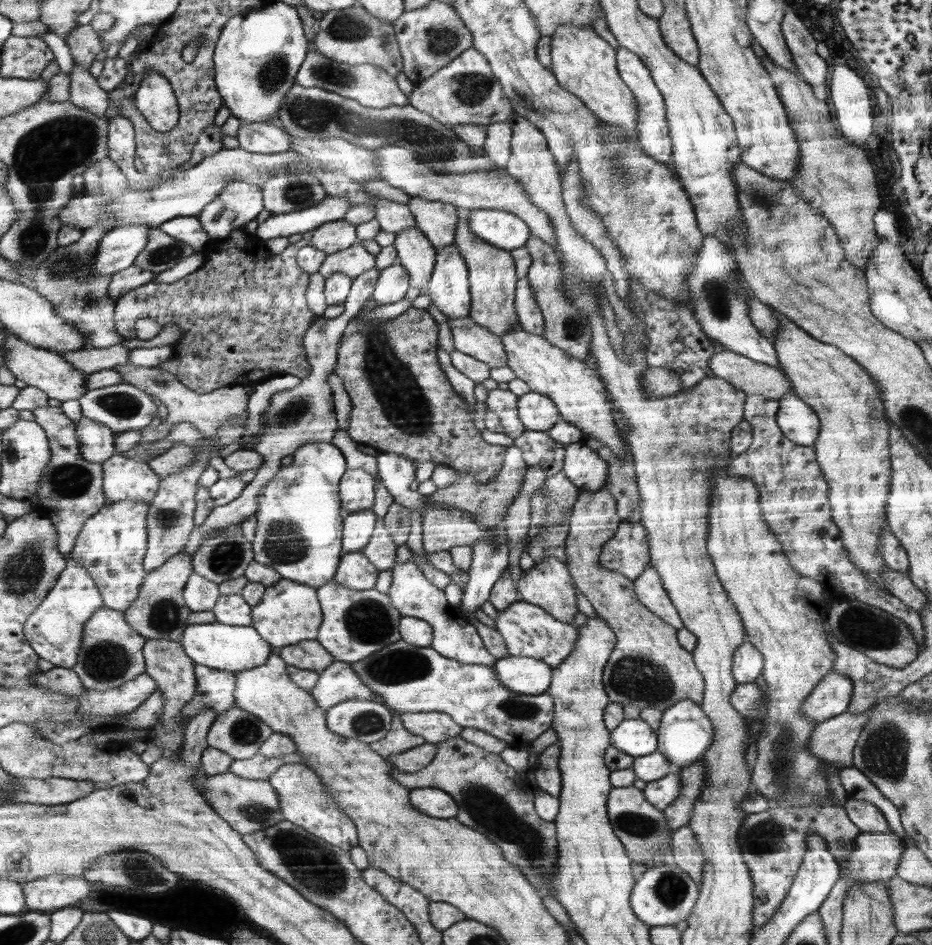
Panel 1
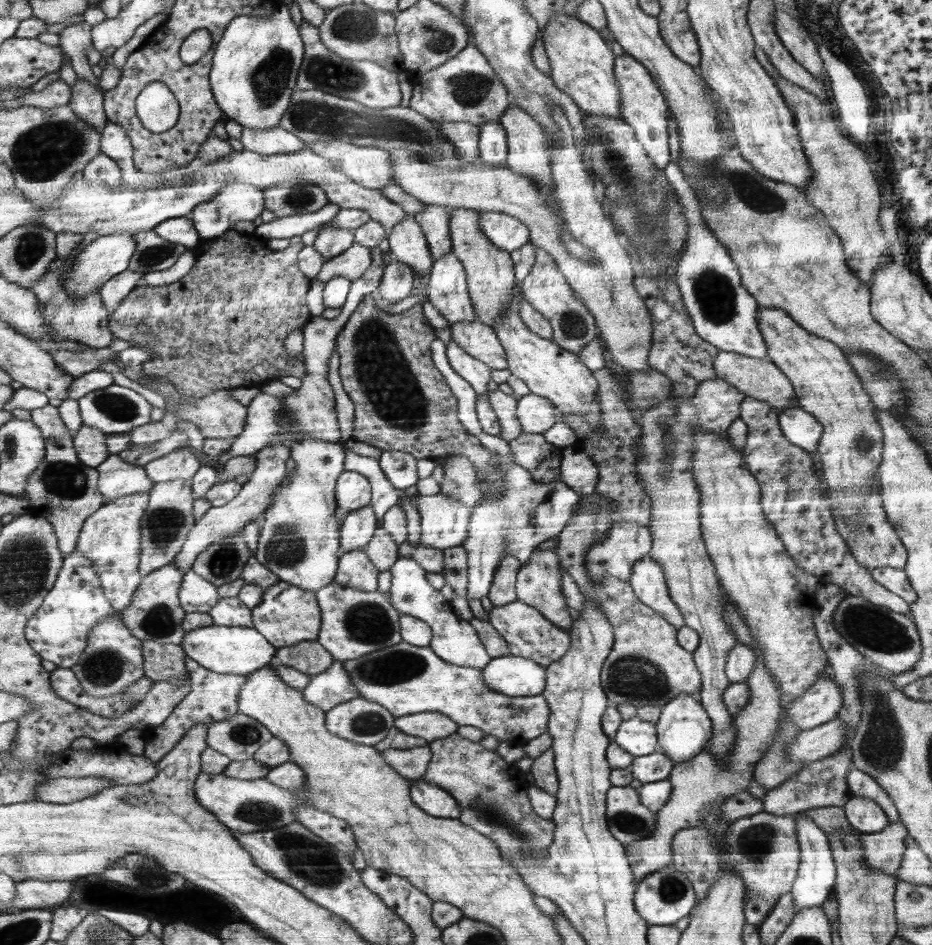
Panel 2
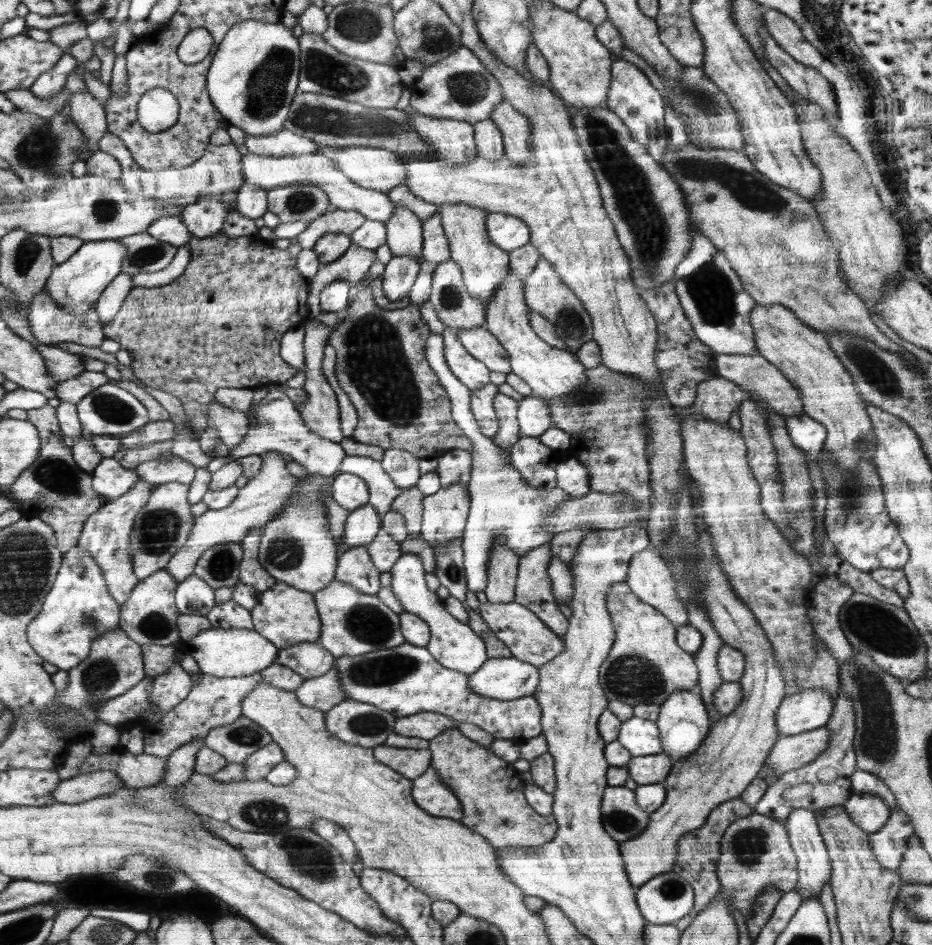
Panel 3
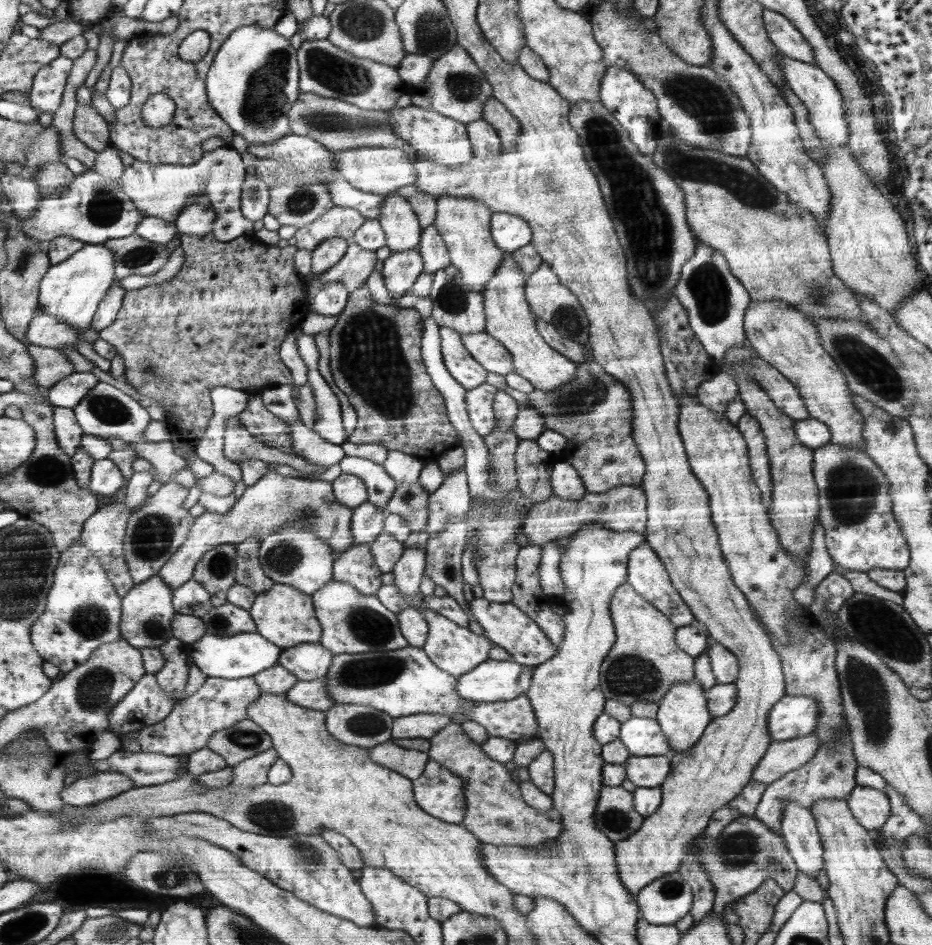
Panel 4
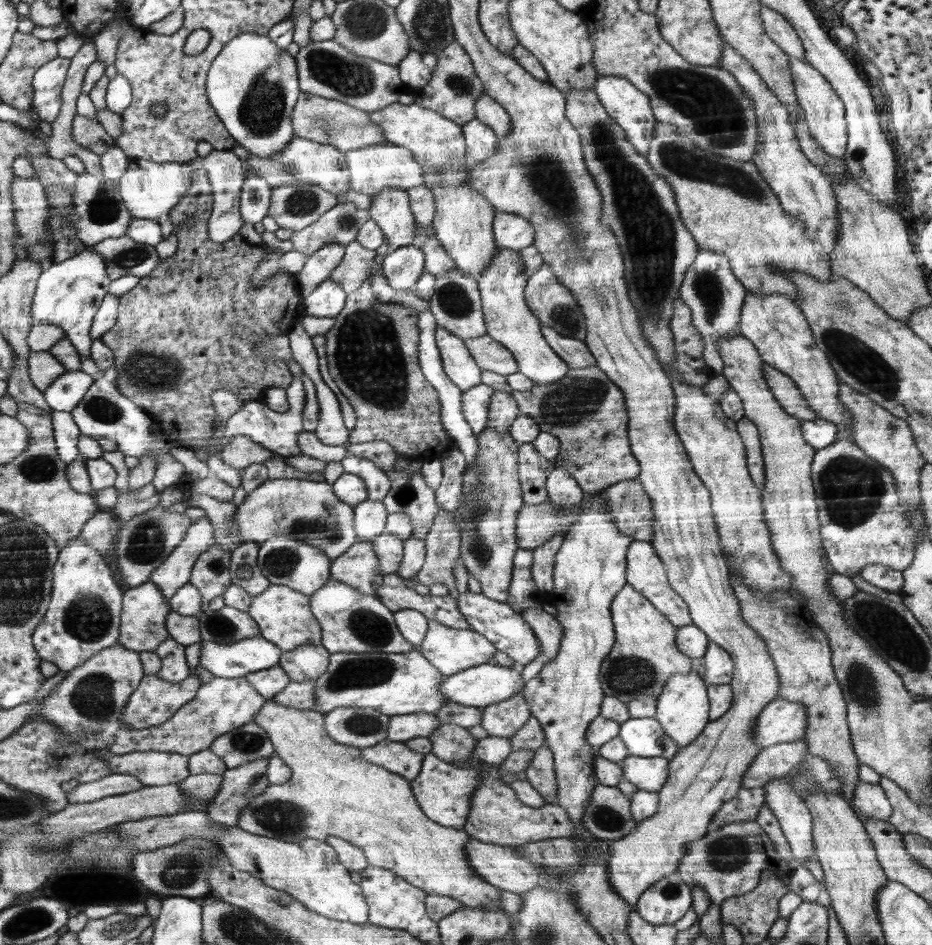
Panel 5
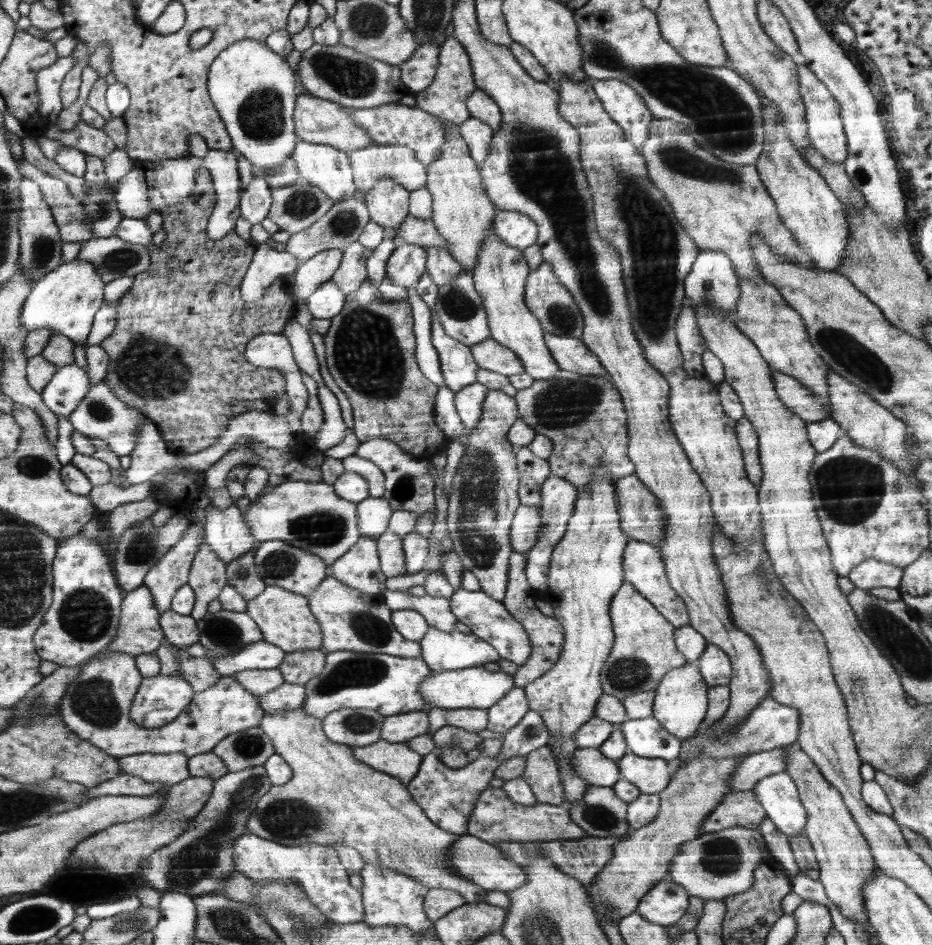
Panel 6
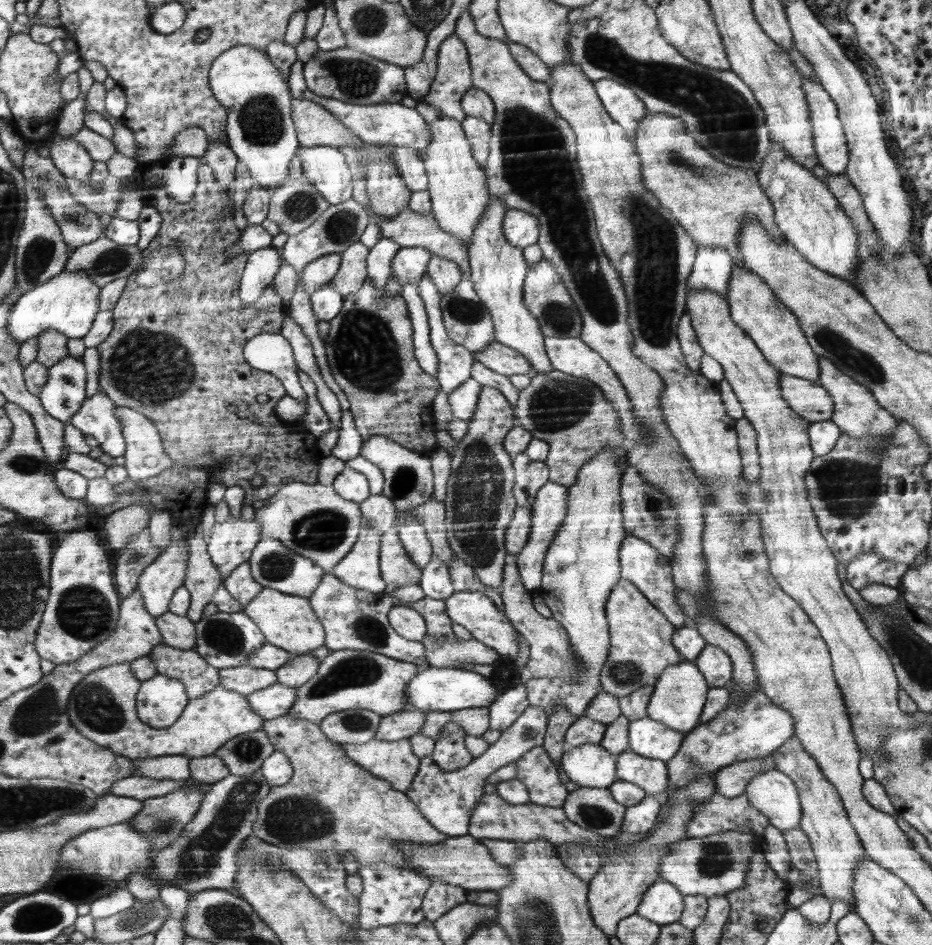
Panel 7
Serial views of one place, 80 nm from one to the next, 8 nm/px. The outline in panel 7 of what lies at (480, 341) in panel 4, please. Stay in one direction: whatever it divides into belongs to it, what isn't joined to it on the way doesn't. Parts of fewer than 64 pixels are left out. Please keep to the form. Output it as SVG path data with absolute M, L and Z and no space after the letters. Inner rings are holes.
M497 341L483 350L479 350L474 355L475 360L481 362L486 368L491 368L494 372L509 378L512 375L533 373L532 362L528 358L520 351Z

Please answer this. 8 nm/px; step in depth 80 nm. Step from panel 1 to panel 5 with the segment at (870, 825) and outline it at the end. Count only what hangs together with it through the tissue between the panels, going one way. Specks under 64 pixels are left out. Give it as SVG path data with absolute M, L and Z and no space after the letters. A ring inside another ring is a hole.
M858 782L852 804L855 814L863 821L878 819L888 821L892 808L884 789L879 784Z

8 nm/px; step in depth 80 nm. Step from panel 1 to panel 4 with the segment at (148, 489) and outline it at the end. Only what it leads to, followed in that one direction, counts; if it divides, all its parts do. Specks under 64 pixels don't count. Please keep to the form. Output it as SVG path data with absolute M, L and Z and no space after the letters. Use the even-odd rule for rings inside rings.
M109 458L94 459L88 486L91 491L105 496L114 496L121 486L126 486L127 482L117 463Z

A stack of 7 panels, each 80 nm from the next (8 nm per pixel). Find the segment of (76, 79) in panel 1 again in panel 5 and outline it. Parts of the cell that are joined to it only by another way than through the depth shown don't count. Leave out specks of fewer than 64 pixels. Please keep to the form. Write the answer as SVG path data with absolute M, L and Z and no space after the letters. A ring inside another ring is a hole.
M77 114L73 118L71 129L71 137L74 139L74 142L96 154L104 154L109 148L115 146L116 140L102 128L102 125L96 118L86 118Z

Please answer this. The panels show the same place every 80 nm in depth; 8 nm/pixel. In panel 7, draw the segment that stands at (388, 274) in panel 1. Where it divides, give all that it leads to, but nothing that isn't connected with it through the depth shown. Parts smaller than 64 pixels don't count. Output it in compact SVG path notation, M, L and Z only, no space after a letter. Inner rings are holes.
M420 246L400 247L392 262L392 276L398 278L398 283L405 287L406 284L416 284L427 275L431 253Z

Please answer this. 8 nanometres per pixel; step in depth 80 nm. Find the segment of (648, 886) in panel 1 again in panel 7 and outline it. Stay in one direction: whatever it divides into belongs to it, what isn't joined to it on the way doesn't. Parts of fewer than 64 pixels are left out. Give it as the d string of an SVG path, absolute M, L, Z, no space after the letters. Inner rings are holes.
M660 880L643 894L638 913L656 924L670 925L682 916L685 904L686 898L678 887Z

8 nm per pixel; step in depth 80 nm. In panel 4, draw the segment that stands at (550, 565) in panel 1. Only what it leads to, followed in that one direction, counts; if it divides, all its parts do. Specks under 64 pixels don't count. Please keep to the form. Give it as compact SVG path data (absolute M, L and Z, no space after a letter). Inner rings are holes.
M526 546L519 550L516 560L518 574L513 587L512 602L522 608L550 637L555 646L560 646L566 636L564 618L551 609L552 601L546 601L541 589L543 546Z

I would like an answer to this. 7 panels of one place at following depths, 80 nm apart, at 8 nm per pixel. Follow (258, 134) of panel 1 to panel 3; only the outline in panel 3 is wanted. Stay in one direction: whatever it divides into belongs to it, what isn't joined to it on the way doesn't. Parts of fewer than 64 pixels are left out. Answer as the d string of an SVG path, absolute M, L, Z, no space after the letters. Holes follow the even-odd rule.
M287 128L274 134L245 136L247 152L264 156L308 156L318 152L319 146L311 138L294 134Z

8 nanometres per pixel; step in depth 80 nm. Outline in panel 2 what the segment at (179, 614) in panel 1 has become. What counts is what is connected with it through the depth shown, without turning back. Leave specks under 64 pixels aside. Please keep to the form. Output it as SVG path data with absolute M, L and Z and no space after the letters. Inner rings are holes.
M173 562L143 576L131 604L118 612L136 638L143 639L143 642L154 641L176 645L183 641L186 632L181 624L187 612L179 602L179 590L184 576L183 570L180 570Z

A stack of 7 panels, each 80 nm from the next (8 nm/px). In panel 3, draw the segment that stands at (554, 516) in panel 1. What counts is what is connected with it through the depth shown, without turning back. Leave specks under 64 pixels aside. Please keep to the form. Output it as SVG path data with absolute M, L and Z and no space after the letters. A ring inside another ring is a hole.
M432 332L428 336L425 357L438 377L438 384L444 388L450 403L452 403L450 406L452 420L472 443L471 471L467 484L470 504L462 538L463 565L467 589L473 592L484 591L487 586L488 557L490 557L491 547L496 542L496 538L498 536L507 538L506 546L516 551L520 558L532 548L549 543L554 538L553 530L547 526L549 516L559 507L561 502L570 498L557 486L552 490L530 488L520 476L519 470L511 465L509 453L496 446L495 439L482 433L471 408L474 392L472 392L471 387L460 382L460 379L452 374L451 367L447 363L442 335Z

